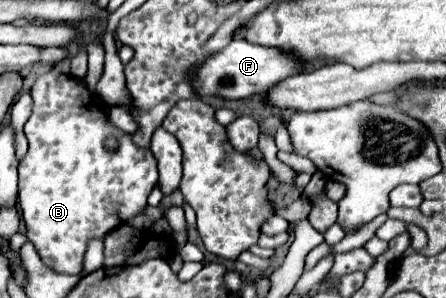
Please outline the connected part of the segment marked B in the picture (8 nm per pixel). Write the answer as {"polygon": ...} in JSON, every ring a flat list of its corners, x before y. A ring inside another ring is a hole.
{"polygon":[[50,70,40,76,28,92,34,100,32,114,24,126,28,152,18,166,20,208,26,234,32,234,32,244,46,266,60,274,80,274,90,240,104,238,112,228,136,218,146,210,148,194,158,182,156,158,152,156,150,148,136,146,132,142,132,134,122,132,108,120,104,102,98,94,86,88,84,80,60,70],[110,134,120,138,120,148,114,154,108,154,104,148,106,136]]}

